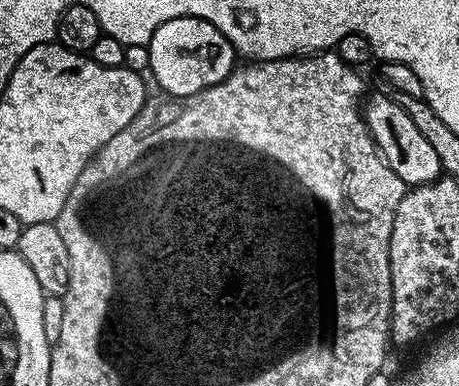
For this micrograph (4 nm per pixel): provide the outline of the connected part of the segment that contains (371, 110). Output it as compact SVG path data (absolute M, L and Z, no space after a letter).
M387 93L367 95L362 106L364 123L368 126L368 134L374 140L380 157L389 168L403 180L405 187L424 186L441 177L440 161L434 148L427 142L426 136L418 132L411 122L410 116Z

